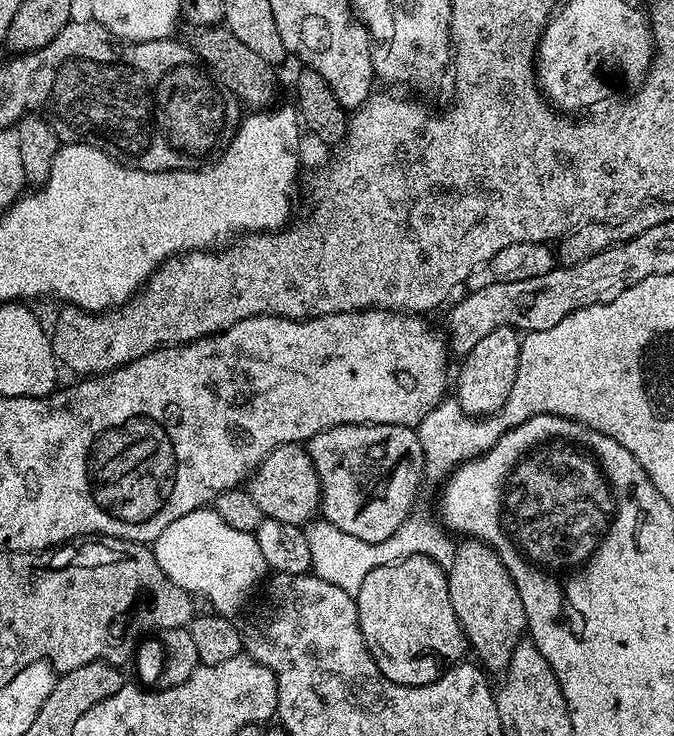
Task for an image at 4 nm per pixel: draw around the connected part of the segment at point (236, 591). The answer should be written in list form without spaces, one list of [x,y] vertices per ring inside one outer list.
[[[208,506],[170,522],[158,534],[151,550],[170,582],[182,586],[189,594],[206,596],[213,602],[214,613],[227,618],[234,617],[247,602],[248,591],[265,579],[266,565],[255,535],[226,526],[220,515]]]

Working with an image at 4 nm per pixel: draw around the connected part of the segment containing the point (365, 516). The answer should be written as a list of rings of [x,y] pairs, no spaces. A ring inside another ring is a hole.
[[[343,424],[322,430],[306,442],[320,479],[320,512],[338,530],[362,542],[386,542],[398,526],[413,515],[412,503],[420,492],[424,455],[416,428],[397,424]]]

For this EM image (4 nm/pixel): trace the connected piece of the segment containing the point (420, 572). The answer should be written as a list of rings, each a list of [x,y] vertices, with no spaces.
[[[407,556],[405,560],[370,570],[362,578],[362,586],[354,593],[354,599],[359,635],[364,637],[378,670],[390,682],[417,688],[435,680],[441,670],[461,663],[467,657],[464,655],[469,655],[468,639],[454,614],[454,606],[450,606],[448,573],[429,556]]]

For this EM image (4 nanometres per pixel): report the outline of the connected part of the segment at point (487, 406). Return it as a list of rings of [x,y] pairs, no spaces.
[[[513,327],[490,330],[490,334],[486,334],[486,338],[482,338],[482,342],[459,361],[460,377],[454,380],[454,396],[467,416],[479,418],[494,414],[504,405],[506,398],[510,398],[518,374],[521,339],[521,333]]]

